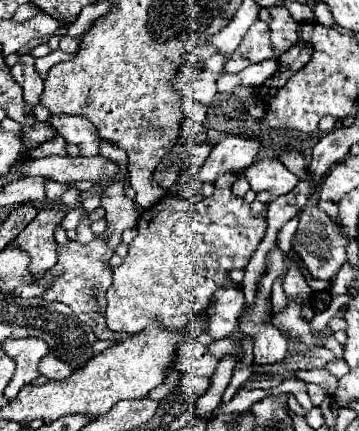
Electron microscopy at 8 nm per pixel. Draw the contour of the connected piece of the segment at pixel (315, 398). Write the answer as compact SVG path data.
M313 383L307 384L307 393L314 406L319 406L326 396L326 392L319 385Z

